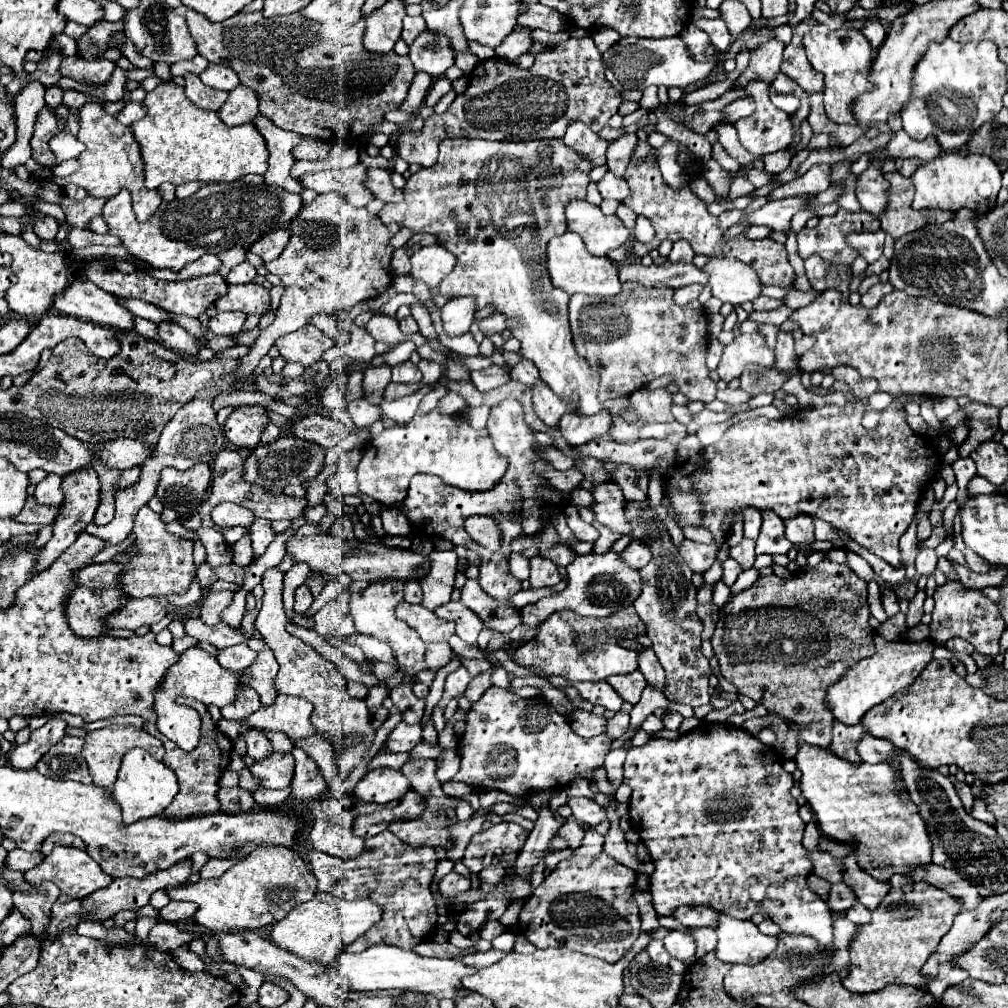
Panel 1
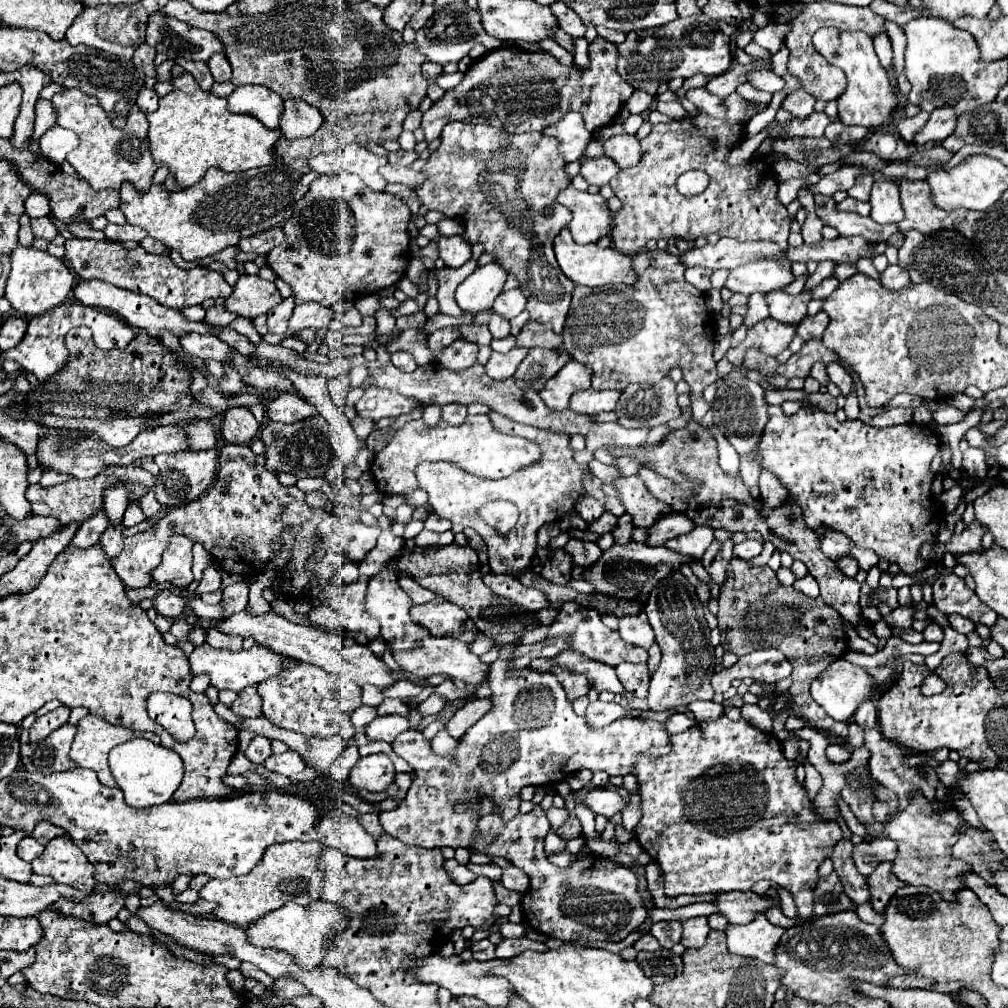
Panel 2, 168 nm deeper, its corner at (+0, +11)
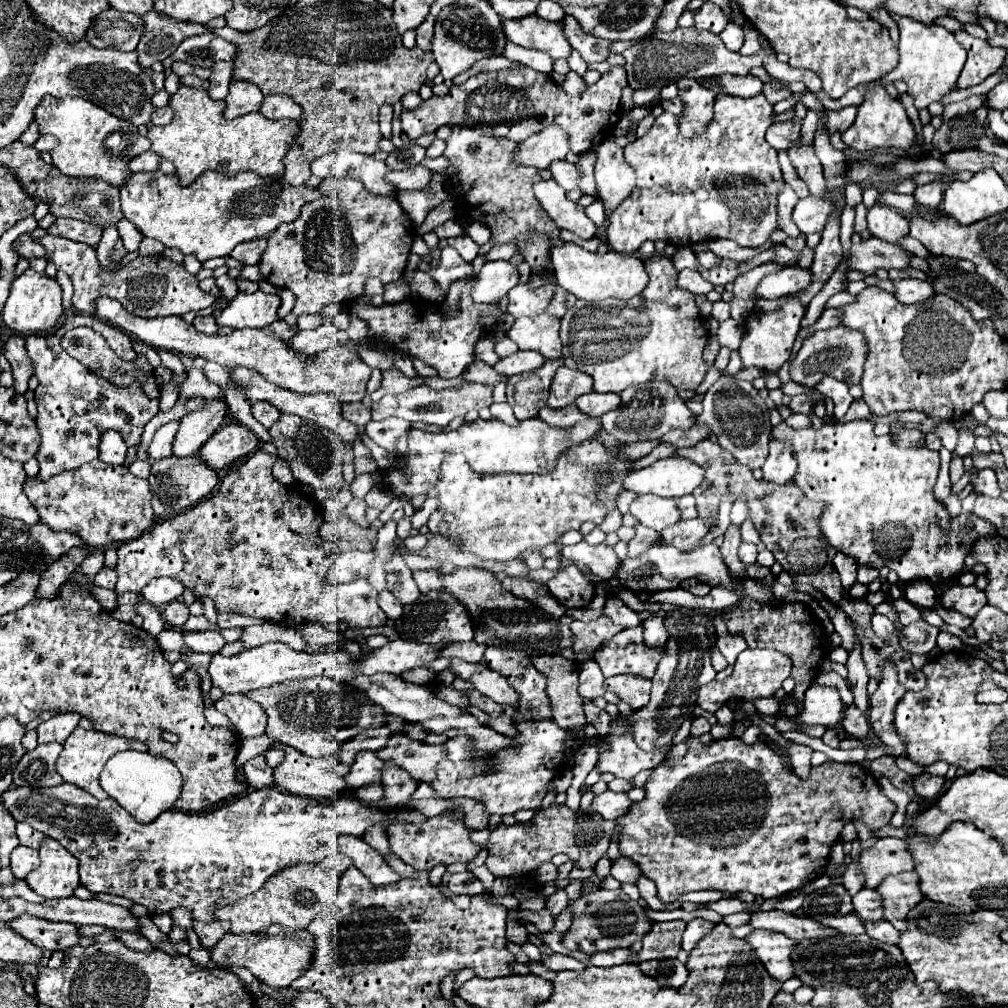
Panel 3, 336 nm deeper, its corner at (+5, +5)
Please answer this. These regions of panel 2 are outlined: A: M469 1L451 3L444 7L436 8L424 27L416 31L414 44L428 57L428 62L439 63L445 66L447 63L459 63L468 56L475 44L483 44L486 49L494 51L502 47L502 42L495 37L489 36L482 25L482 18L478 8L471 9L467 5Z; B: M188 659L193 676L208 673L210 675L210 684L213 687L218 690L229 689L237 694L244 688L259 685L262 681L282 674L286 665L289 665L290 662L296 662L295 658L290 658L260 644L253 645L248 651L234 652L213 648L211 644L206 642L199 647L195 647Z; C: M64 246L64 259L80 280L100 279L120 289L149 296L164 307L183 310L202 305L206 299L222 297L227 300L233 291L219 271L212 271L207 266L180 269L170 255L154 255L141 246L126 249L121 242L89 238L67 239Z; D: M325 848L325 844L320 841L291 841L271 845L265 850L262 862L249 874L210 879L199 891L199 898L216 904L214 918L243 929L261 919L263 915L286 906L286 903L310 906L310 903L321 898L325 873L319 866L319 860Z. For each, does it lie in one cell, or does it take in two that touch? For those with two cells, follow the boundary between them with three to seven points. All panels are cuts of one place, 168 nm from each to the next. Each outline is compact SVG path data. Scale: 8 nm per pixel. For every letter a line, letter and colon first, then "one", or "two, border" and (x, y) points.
A: one
B: one
C: one
D: one

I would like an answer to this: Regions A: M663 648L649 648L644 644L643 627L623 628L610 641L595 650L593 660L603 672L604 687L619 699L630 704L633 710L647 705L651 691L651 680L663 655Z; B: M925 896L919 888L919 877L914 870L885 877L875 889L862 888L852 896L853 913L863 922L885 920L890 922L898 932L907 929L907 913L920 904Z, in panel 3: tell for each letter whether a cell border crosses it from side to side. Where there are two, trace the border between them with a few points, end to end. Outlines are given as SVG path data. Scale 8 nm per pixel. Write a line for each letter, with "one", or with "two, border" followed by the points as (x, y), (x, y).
A: two, border (605, 678), (626, 672), (632, 675), (643, 676), (650, 680)
B: two, border (875, 889), (881, 898), (883, 919)

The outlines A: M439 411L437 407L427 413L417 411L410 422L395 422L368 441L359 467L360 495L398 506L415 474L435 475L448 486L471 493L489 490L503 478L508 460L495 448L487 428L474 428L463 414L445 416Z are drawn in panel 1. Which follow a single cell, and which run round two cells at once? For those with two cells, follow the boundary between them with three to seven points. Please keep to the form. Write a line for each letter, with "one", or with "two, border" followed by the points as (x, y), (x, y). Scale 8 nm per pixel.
A: one

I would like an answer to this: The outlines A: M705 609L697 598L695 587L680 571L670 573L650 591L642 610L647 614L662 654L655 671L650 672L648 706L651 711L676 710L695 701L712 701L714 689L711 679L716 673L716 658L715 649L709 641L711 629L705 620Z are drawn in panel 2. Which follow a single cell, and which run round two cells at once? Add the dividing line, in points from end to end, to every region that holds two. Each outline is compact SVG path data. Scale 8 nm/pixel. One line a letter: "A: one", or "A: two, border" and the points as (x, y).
A: one

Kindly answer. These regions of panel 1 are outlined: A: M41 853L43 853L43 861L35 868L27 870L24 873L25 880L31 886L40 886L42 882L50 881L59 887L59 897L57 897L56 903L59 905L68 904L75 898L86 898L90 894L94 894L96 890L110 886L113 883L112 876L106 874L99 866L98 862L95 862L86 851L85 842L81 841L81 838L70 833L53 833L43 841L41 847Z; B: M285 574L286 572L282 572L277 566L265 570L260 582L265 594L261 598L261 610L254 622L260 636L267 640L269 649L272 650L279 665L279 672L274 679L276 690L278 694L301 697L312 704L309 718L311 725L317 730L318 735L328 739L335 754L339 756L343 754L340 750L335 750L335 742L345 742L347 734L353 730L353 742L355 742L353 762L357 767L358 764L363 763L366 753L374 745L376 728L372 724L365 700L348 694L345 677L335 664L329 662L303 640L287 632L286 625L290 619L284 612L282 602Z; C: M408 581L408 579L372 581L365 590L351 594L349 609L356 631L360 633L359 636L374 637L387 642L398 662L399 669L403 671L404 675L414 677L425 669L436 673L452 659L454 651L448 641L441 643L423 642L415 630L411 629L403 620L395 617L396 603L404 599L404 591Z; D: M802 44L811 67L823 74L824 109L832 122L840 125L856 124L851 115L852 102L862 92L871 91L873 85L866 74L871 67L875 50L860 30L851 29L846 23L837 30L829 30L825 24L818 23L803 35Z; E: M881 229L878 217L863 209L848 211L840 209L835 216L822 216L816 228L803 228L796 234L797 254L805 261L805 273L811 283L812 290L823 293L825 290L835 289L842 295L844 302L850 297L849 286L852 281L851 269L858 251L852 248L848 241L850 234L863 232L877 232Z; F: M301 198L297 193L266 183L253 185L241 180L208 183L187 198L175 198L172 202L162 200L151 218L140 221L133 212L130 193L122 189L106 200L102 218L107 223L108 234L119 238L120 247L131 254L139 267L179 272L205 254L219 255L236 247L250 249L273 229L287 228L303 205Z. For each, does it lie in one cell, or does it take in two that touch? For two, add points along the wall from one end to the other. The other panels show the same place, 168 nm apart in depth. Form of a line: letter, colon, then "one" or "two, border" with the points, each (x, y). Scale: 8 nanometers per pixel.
A: two, border (85, 850), (67, 845), (59, 845), (44, 856)
B: one
C: one
D: one
E: two, border (805, 261), (810, 256), (815, 255), (826, 263), (842, 264), (845, 267), (851, 267)
F: one

